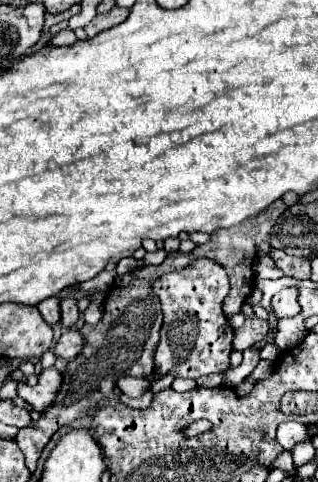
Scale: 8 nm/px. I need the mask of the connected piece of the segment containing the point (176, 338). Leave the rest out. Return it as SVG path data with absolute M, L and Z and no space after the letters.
M199 258L189 266L163 274L151 286L163 304L165 322L161 328L161 340L155 350L155 374L193 378L225 372L229 368L229 354L235 330L229 326L227 316L221 310L225 296L229 294L229 278L221 264Z

